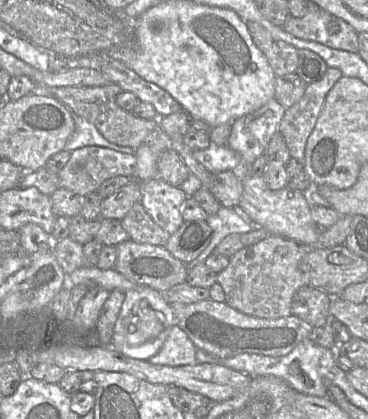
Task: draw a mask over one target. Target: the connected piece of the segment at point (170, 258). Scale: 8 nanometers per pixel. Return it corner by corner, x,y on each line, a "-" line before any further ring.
131,239
117,245
117,260
114,269
138,286
148,286
161,293
186,281
188,267
175,258
164,246
137,243

